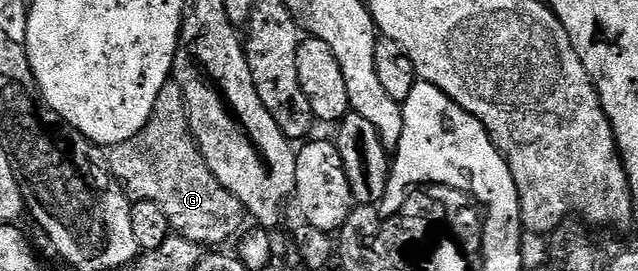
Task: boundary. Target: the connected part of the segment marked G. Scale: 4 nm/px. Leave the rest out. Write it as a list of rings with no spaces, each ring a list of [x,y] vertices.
[[[173,79],[160,89],[148,125],[107,154],[110,174],[130,202],[152,200],[164,212],[171,230],[201,247],[233,240],[244,227],[246,214],[236,196],[212,176],[190,131],[183,90]]]

